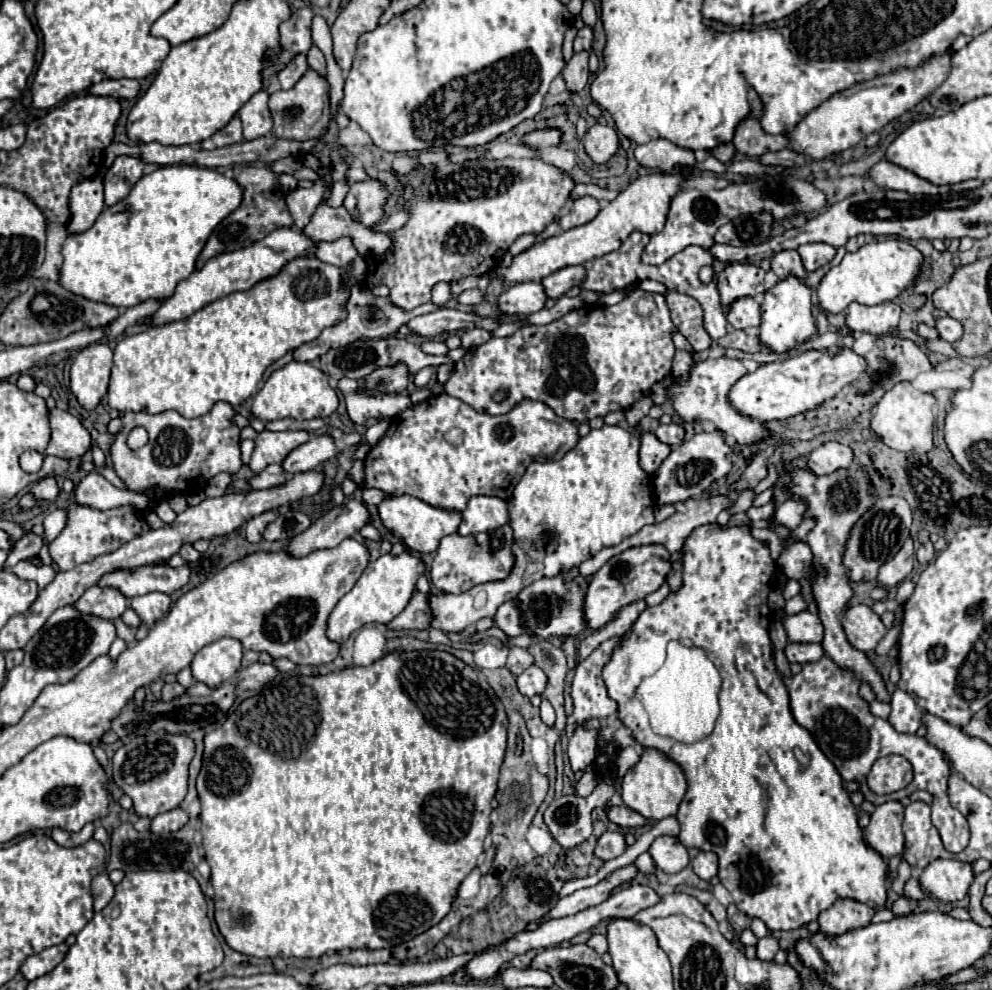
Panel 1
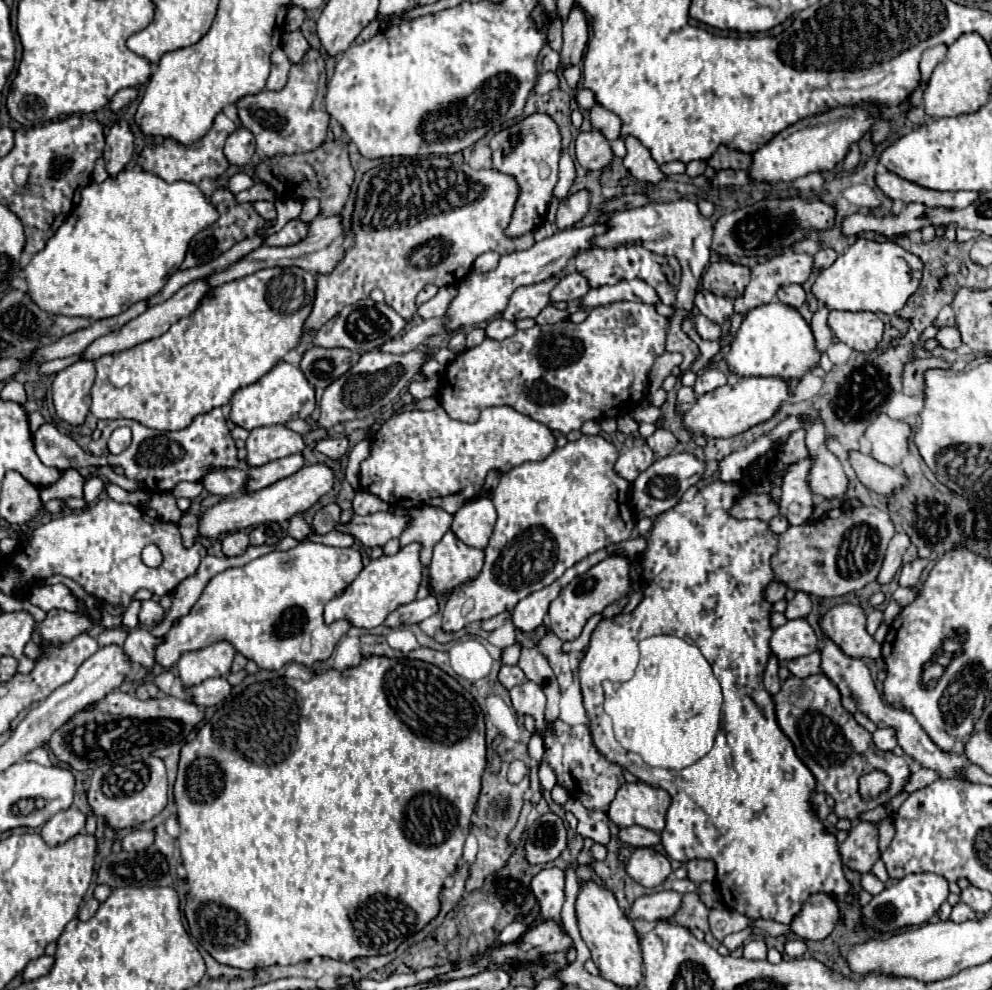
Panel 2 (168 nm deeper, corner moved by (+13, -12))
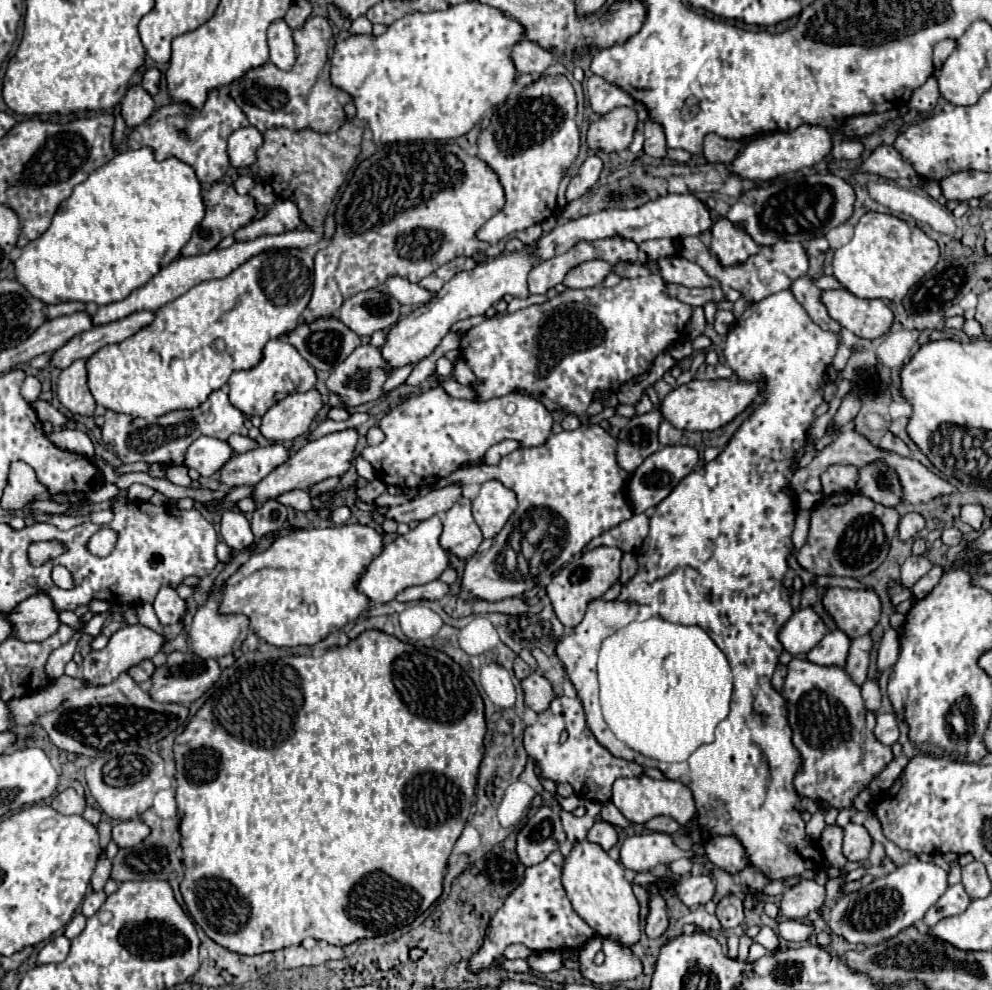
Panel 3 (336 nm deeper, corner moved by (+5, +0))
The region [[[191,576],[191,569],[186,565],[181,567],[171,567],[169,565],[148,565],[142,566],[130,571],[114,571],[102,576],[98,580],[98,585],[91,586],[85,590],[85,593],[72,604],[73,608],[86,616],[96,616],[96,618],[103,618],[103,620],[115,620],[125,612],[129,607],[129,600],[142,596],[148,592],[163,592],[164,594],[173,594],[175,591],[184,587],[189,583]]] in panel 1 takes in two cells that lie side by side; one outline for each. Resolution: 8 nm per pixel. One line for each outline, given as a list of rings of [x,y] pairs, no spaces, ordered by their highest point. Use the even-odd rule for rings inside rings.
[[[154,564],[105,574],[98,580],[98,586],[120,590],[130,600],[155,591],[171,595],[189,583],[190,576],[191,569],[186,565],[171,567]]]
[[[95,585],[85,590],[72,605],[79,614],[112,621],[123,615],[129,607],[129,599],[125,598],[120,590]]]

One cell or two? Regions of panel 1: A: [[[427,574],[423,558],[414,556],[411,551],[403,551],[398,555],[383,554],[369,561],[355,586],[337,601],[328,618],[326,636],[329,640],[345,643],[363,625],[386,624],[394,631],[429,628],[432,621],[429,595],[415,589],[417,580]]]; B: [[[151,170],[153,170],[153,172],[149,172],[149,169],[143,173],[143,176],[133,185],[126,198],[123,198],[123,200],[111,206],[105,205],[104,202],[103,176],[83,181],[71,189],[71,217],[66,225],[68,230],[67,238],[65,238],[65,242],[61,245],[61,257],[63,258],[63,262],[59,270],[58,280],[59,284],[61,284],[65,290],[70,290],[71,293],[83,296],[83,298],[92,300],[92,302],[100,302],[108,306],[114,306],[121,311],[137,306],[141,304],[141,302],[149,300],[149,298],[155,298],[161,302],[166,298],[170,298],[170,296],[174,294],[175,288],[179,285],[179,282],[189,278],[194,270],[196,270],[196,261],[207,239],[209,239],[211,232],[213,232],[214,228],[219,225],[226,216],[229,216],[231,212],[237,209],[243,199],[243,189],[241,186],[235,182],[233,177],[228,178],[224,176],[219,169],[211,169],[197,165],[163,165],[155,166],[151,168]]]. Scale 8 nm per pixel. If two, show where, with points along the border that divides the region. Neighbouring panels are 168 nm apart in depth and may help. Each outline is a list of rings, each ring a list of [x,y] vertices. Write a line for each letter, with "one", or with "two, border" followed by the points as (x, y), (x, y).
A: two, border (415, 590), (404, 608), (388, 625)
B: two, border (106, 205), (89, 227), (83, 231), (68, 233)

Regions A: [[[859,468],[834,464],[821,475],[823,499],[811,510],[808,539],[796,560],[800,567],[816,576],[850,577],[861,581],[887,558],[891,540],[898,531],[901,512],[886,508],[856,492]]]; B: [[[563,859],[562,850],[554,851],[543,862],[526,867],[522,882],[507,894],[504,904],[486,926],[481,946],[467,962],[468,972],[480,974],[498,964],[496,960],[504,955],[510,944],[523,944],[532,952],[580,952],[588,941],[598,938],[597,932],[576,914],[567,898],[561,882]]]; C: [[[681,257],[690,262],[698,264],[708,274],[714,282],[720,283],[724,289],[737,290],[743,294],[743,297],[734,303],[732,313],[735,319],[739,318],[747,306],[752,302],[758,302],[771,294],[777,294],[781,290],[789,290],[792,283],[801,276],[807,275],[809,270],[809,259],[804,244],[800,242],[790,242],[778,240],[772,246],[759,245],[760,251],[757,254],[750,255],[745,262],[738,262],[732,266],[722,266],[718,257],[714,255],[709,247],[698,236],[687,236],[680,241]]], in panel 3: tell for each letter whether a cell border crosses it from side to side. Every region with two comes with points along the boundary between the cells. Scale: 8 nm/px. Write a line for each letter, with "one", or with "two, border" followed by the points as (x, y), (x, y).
A: two, border (855, 492), (838, 492), (824, 496)
B: one
C: one

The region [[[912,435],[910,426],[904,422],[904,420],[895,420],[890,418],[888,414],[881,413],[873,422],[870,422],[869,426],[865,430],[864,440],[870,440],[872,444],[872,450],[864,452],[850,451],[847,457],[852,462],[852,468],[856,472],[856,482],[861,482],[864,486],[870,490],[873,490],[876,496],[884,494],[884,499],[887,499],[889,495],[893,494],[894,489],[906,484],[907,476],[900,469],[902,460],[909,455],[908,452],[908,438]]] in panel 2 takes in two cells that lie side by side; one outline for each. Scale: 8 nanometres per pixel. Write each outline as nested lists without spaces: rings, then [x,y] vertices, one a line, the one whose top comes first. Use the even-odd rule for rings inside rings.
[[[881,413],[865,430],[864,440],[870,440],[872,450],[868,455],[886,466],[900,468],[902,460],[909,455],[908,438],[910,426],[904,420],[895,420]]]
[[[850,451],[847,457],[852,462],[852,468],[856,472],[856,482],[861,482],[870,490],[873,490],[876,496],[884,494],[884,499],[893,494],[894,489],[906,484],[907,476],[903,470],[897,467],[886,466],[868,455],[868,452]]]

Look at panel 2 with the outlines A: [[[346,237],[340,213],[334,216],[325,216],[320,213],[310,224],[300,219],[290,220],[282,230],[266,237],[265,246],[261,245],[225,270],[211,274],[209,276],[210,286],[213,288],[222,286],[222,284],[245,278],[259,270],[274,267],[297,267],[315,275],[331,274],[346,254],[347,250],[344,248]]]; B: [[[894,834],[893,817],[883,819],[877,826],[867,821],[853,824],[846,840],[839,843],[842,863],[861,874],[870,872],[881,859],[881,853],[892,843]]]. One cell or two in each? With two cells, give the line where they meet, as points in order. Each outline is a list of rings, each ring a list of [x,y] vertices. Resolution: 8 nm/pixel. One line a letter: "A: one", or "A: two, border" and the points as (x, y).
A: two, border (310, 224), (307, 234), (300, 241), (292, 245), (266, 245)
B: two, border (877, 825), (878, 849), (880, 853)

